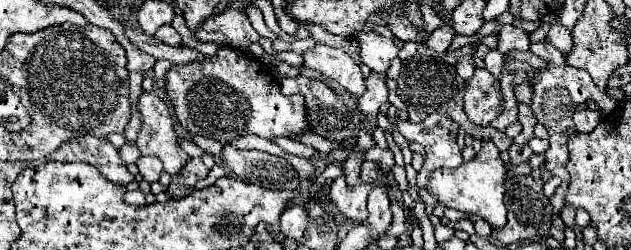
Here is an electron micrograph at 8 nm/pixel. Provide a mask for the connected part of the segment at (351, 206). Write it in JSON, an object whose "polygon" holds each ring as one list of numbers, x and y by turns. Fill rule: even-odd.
{"polygon":[[336,178,330,192,332,192,332,202,334,206,352,220,360,220,364,222,368,218,368,210,366,210,366,200,368,200,368,192,372,190,370,184,358,184,358,186,348,186,344,178]]}

